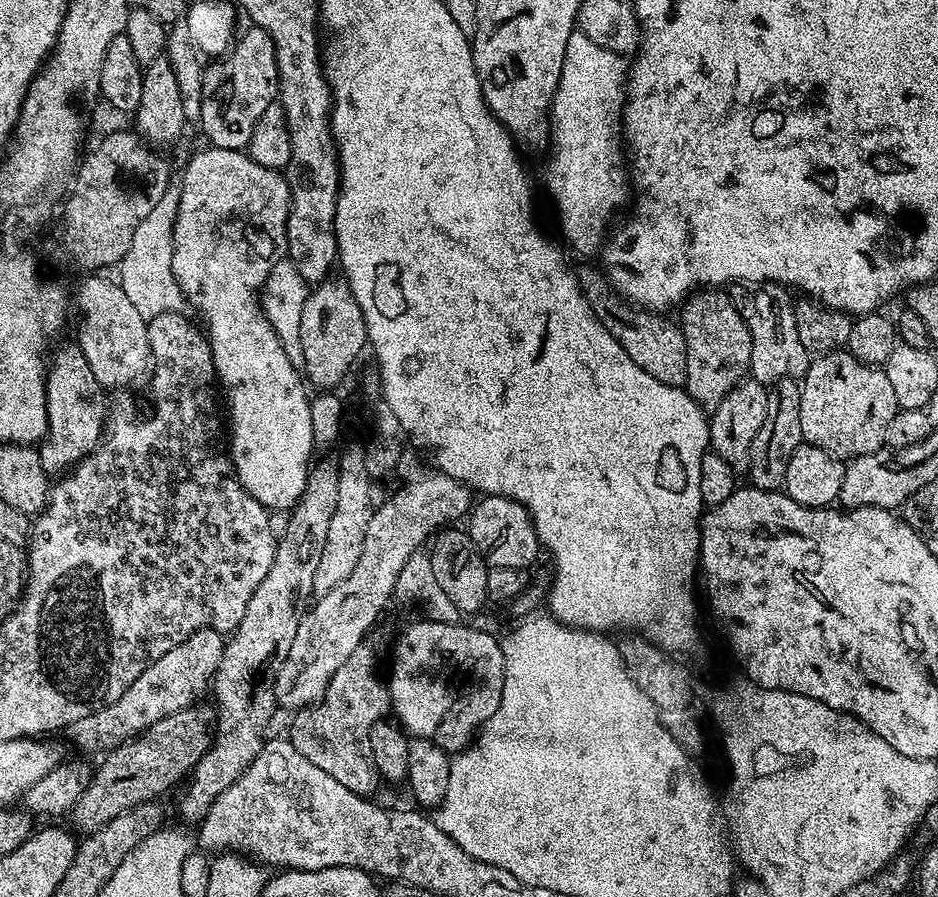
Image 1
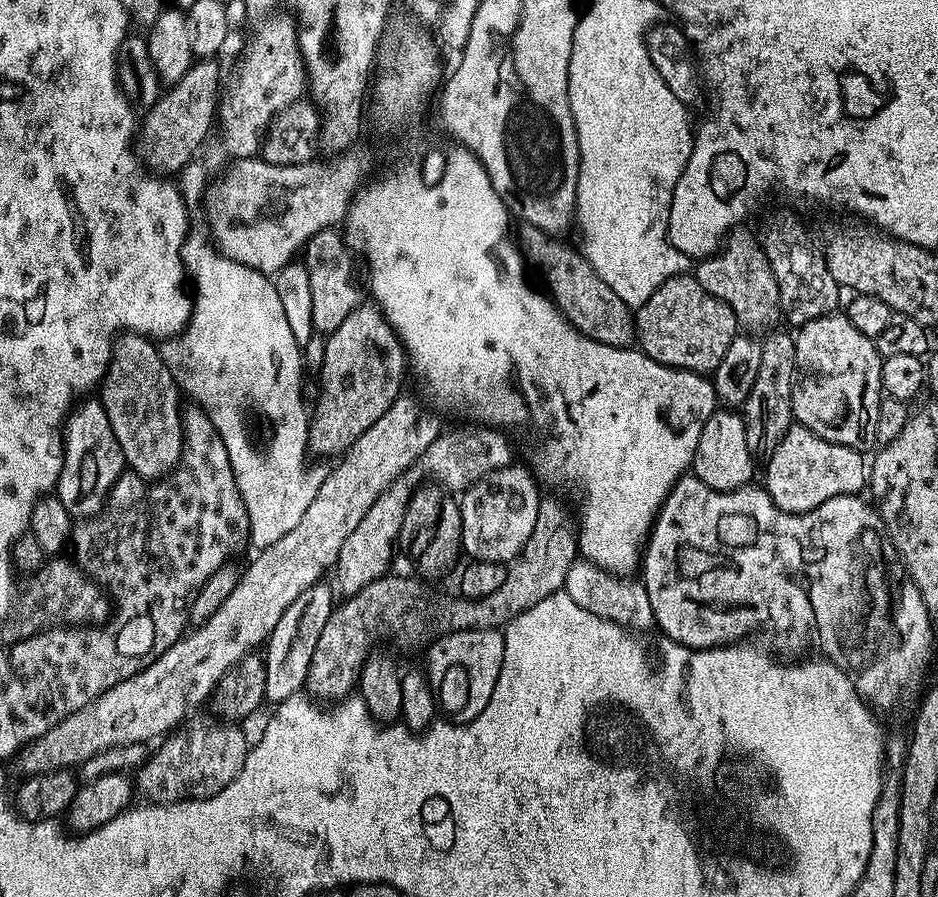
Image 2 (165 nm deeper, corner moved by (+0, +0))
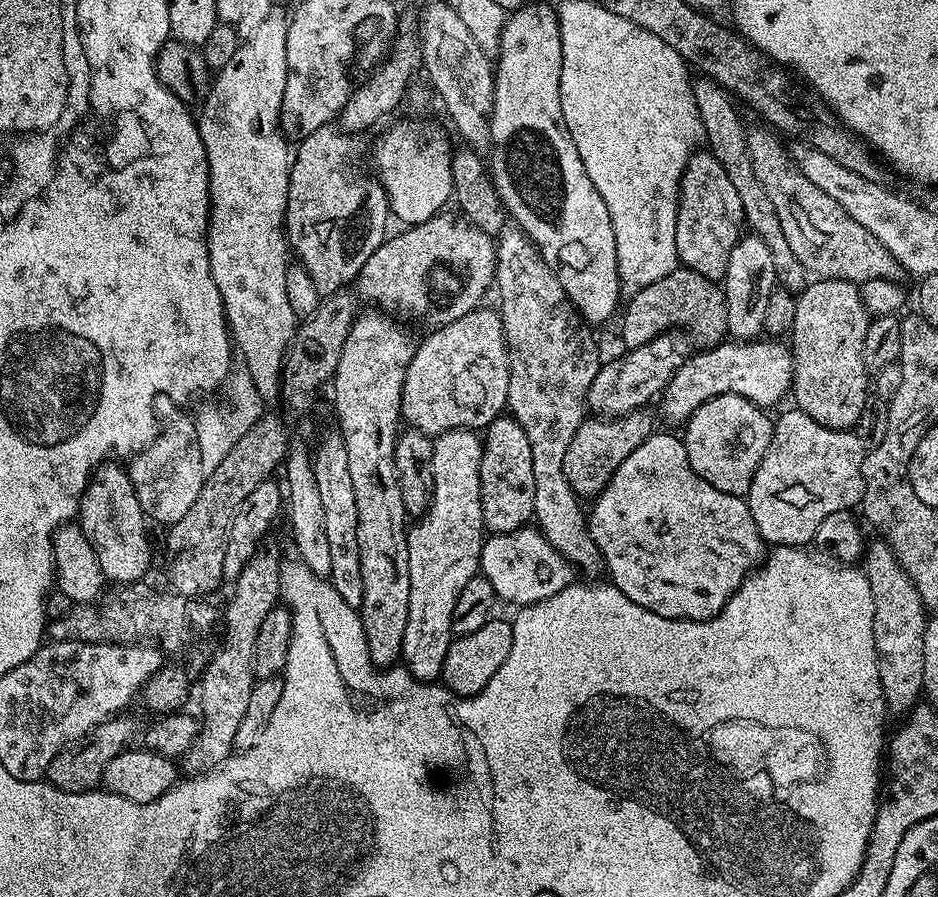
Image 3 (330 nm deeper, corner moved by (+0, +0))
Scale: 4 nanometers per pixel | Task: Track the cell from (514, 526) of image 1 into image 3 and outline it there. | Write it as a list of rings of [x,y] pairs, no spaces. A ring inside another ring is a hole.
[[[501,414],[488,425],[483,442],[480,481],[484,527],[492,534],[513,532],[533,519],[534,462],[530,458],[530,438],[526,438],[526,430],[522,430],[511,414]]]

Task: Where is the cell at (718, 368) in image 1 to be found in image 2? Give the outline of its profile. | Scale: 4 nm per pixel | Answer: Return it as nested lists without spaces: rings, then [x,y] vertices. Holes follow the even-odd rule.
[[[692,274],[675,276],[662,282],[662,286],[646,298],[643,306],[635,309],[634,319],[635,343],[639,351],[667,368],[684,368],[688,372],[712,374],[725,357],[731,340],[738,335],[732,308],[714,298],[714,294],[702,290]]]

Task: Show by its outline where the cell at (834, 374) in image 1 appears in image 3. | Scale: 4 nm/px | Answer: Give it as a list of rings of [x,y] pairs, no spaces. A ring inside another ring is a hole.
[[[816,278],[796,296],[794,322],[790,329],[790,347],[792,350],[792,391],[796,396],[795,407],[810,414],[814,422],[827,428],[855,429],[862,414],[862,406],[870,395],[870,373],[862,358],[862,341],[870,314],[860,297],[860,289],[849,280],[825,280]]]

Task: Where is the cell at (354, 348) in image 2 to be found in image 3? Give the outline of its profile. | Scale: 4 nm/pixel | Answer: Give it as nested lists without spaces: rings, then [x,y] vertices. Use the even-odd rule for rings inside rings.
[[[448,210],[437,212],[425,224],[413,224],[400,231],[404,232],[397,236],[389,235],[380,243],[378,250],[374,250],[370,258],[366,258],[366,266],[362,266],[358,277],[358,296],[361,301],[369,300],[372,303],[369,305],[380,310],[397,308],[400,312],[428,312],[432,308],[428,276],[444,276],[444,284],[448,287],[448,305],[437,310],[437,325],[454,322],[485,303],[484,295],[493,291],[496,279],[496,246],[493,237],[486,235],[463,215],[456,214],[456,217],[452,217]]]

